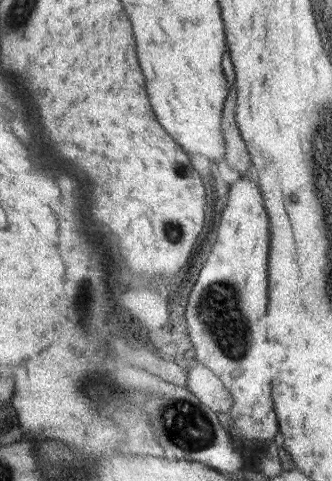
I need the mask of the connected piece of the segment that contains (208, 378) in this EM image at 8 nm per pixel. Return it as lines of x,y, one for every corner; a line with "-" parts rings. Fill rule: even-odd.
191,361
189,368
186,368
187,389
215,413
228,413
233,406
230,393
221,383
221,380
210,369

